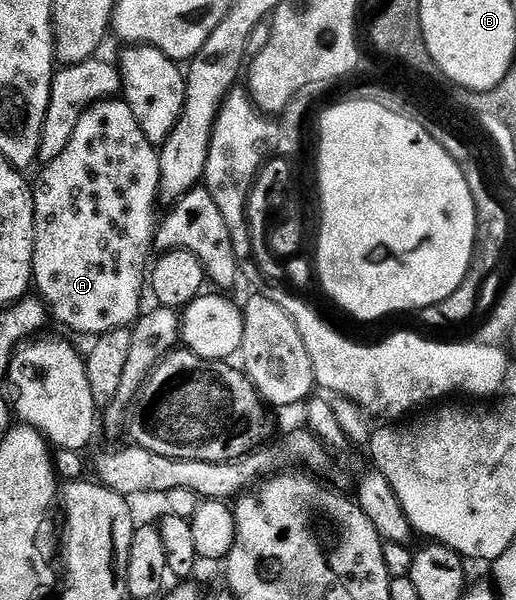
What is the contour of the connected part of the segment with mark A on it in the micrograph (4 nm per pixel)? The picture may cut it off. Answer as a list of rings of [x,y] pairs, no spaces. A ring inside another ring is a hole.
[[[117,97],[102,99],[89,107],[79,117],[79,125],[75,125],[75,133],[71,133],[71,141],[67,141],[67,149],[55,157],[55,161],[44,164],[45,172],[41,175],[41,184],[33,187],[33,200],[35,201],[35,249],[33,250],[33,283],[36,294],[45,304],[48,314],[53,315],[69,331],[77,335],[90,335],[96,337],[105,335],[120,327],[132,328],[142,314],[141,294],[147,291],[147,272],[151,267],[149,254],[155,251],[155,240],[159,226],[157,203],[161,193],[161,157],[155,150],[155,145],[147,141],[139,121],[135,121],[135,113]]]

